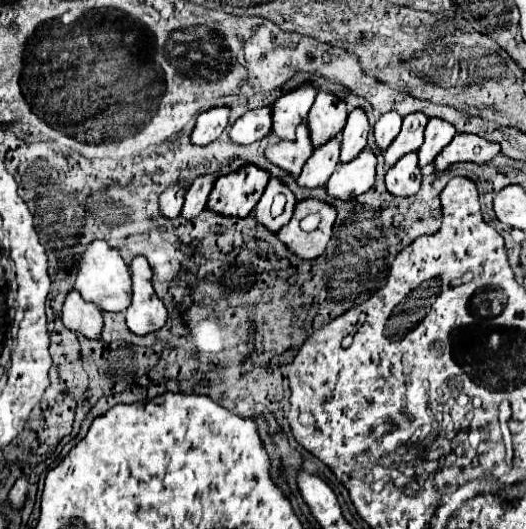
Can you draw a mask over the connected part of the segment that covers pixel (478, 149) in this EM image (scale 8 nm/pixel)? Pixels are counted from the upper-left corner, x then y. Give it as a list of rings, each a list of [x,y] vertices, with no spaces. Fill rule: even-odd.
[[[459,133],[453,137],[453,141],[437,155],[435,161],[435,173],[445,173],[453,163],[489,163],[499,153],[497,143],[489,143],[487,139],[481,139],[477,135]]]

